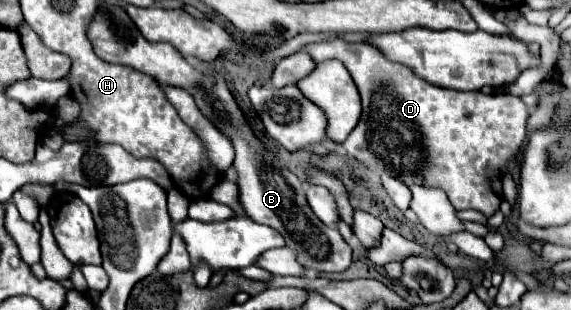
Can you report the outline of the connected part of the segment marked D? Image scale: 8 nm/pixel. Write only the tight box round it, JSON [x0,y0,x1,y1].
[303,35,529,217]

